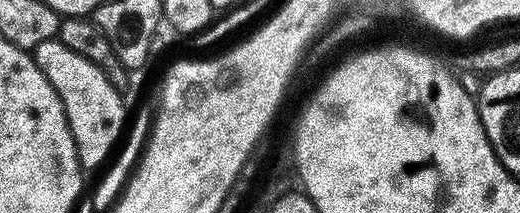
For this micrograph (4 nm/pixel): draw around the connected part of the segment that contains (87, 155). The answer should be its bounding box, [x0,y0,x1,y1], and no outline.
[32,39,128,170]

